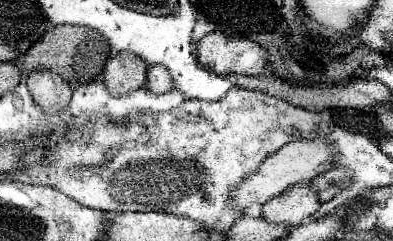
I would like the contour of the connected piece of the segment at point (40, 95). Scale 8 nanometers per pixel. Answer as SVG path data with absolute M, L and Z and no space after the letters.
M32 72L32 76L26 78L28 90L34 98L34 104L48 112L48 114L58 114L64 112L70 104L72 90L60 76L48 76L48 72Z

